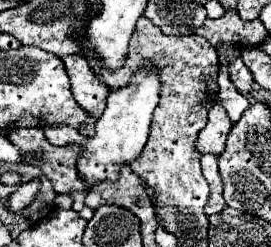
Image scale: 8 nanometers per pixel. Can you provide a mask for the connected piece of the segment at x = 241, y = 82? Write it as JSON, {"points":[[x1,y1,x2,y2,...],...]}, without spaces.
{"points":[[234,58,234,60,230,62,228,70,230,70,230,80,232,80,234,86,238,88,238,92,240,92,240,94,250,94,254,78,252,78,252,72,250,72,250,70,246,68,246,64,242,62,242,58]]}

